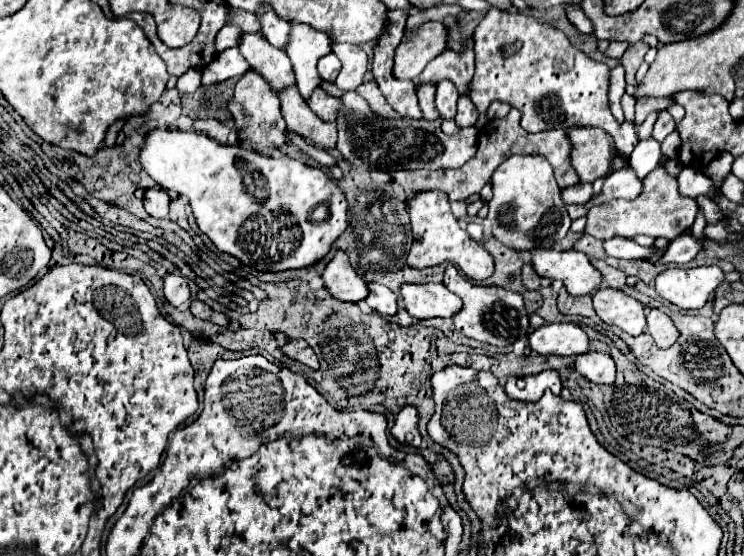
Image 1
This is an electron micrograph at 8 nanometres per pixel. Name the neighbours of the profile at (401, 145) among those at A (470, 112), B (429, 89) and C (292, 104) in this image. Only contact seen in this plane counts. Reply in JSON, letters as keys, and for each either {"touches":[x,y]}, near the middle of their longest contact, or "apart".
{"A":{"touches":[468,127]},"B":{"touches":[430,119]},"C":{"touches":[336,133]}}

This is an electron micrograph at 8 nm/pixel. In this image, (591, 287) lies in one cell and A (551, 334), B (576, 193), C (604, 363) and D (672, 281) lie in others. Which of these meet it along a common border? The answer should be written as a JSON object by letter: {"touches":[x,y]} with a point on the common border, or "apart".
{"A":"apart","B":"apart","C":"apart","D":"apart"}

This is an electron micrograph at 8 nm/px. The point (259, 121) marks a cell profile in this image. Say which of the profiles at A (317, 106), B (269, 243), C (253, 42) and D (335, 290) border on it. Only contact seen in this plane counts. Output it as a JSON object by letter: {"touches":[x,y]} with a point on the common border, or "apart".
{"A":"apart","B":{"touches":[256,152]},"C":{"touches":[264,80]},"D":"apart"}

